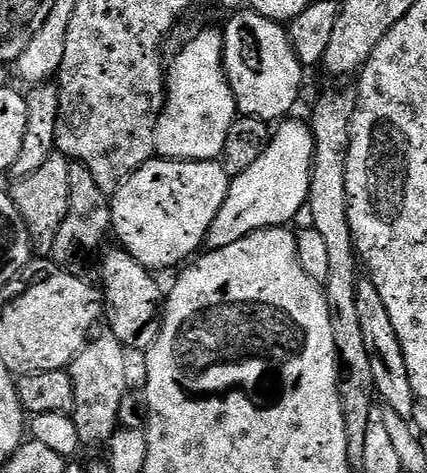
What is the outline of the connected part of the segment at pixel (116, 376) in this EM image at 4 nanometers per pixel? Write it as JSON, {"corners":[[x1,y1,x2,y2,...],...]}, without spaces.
{"corners":[[94,334,68,365,67,370,73,386,71,414,79,429,81,442,86,448,104,448,119,426,117,414,125,403,125,390,129,387,128,357,130,358,127,348,114,335]]}

